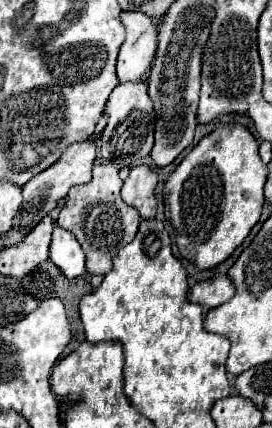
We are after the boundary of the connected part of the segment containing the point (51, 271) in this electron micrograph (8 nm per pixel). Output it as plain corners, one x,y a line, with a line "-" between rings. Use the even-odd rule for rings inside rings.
45,260
43,264
39,264
39,268
35,268
35,272
31,272
31,276
25,276
21,280
21,284
23,284
25,292
35,296
37,300
59,298
65,304
67,316
71,320
73,340
77,340
77,342
85,340
83,326
81,326
81,320
79,320
79,310
77,310
79,300
93,290
85,276
75,278
73,284
71,284
71,280
65,278
51,260

